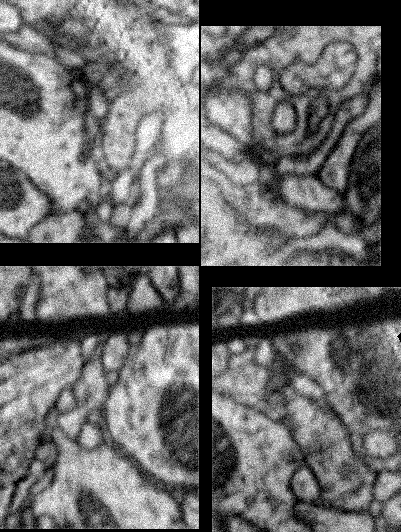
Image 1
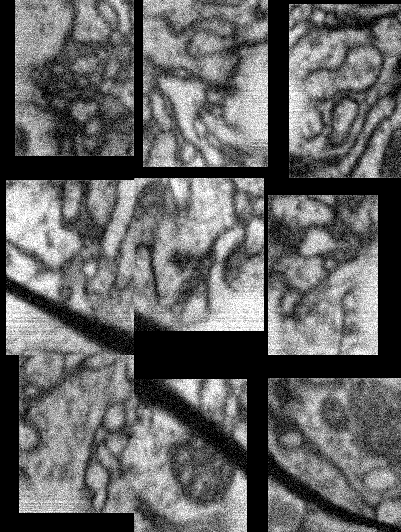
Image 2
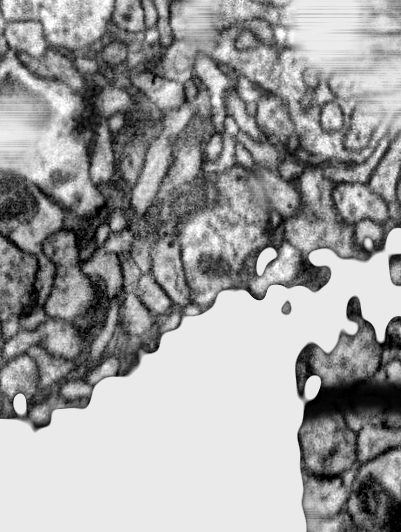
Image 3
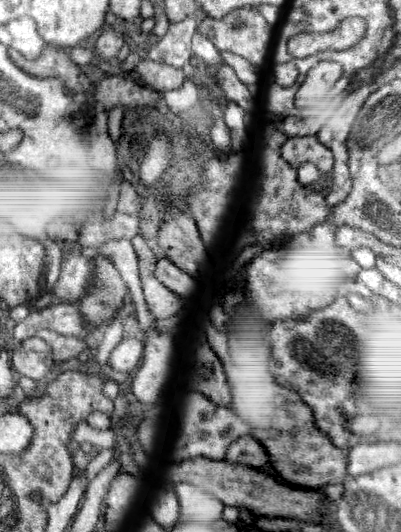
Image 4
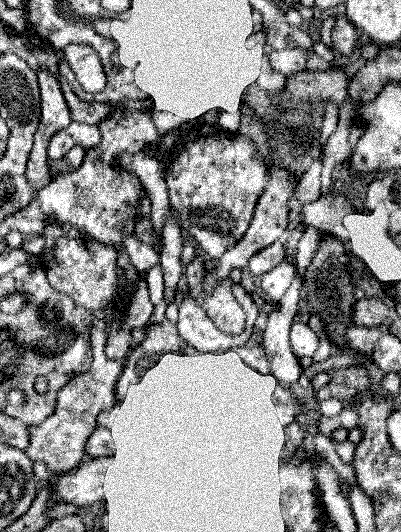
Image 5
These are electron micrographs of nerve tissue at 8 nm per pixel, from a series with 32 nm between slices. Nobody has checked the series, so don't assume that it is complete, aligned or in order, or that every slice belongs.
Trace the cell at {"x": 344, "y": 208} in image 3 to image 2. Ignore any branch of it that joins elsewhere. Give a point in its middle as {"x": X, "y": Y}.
{"x": 296, "y": 211}

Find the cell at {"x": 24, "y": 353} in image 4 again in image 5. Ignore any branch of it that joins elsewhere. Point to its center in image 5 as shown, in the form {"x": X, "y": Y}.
{"x": 391, "y": 355}

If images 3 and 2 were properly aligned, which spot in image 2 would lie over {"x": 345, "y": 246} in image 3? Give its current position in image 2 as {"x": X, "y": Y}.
{"x": 293, "y": 254}

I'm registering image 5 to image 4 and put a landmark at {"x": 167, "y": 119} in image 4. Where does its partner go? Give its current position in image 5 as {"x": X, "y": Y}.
{"x": 281, "y": 103}

